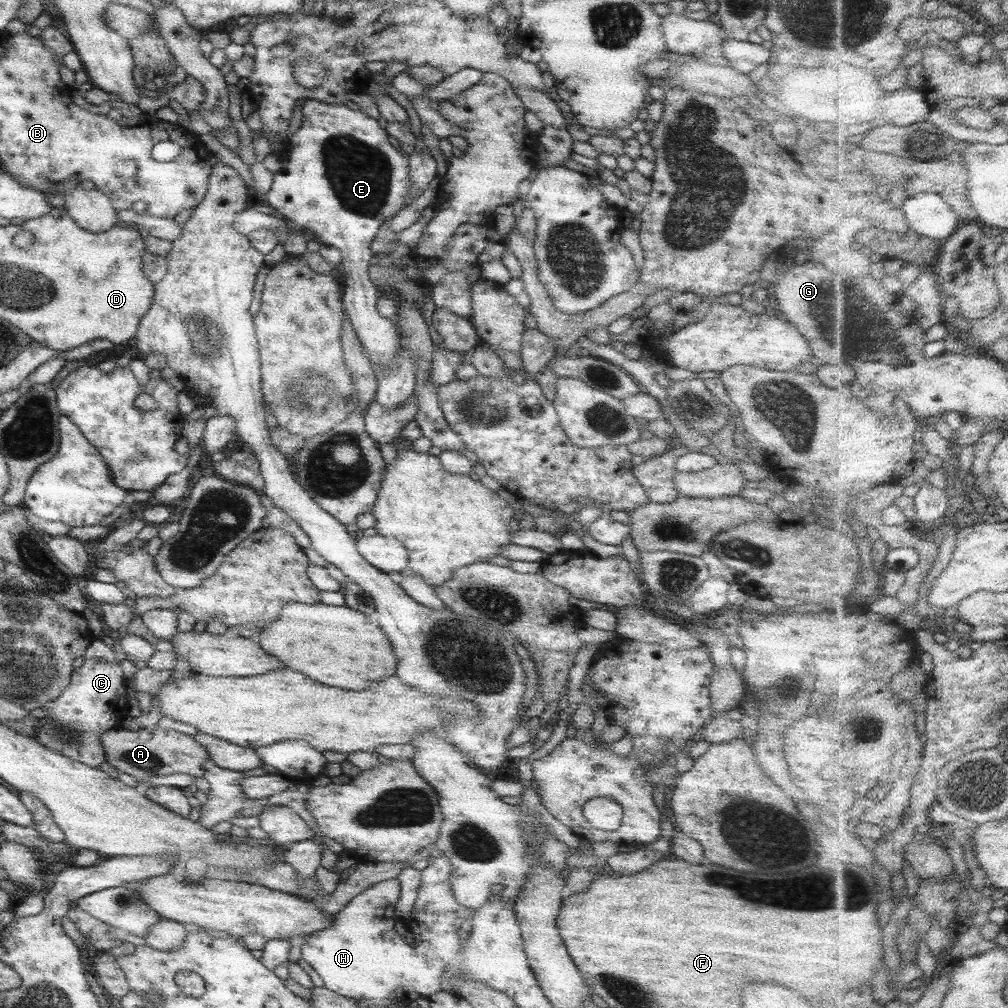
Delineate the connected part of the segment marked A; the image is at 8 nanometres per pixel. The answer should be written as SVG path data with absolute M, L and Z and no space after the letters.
M156 725L139 728L137 731L127 731L121 727L104 732L100 743L109 766L116 768L119 773L129 774L135 780L145 781L151 776L160 774L189 774L193 778L201 777L205 765L210 763L204 748L195 742L192 735L186 735L172 729L162 729Z

